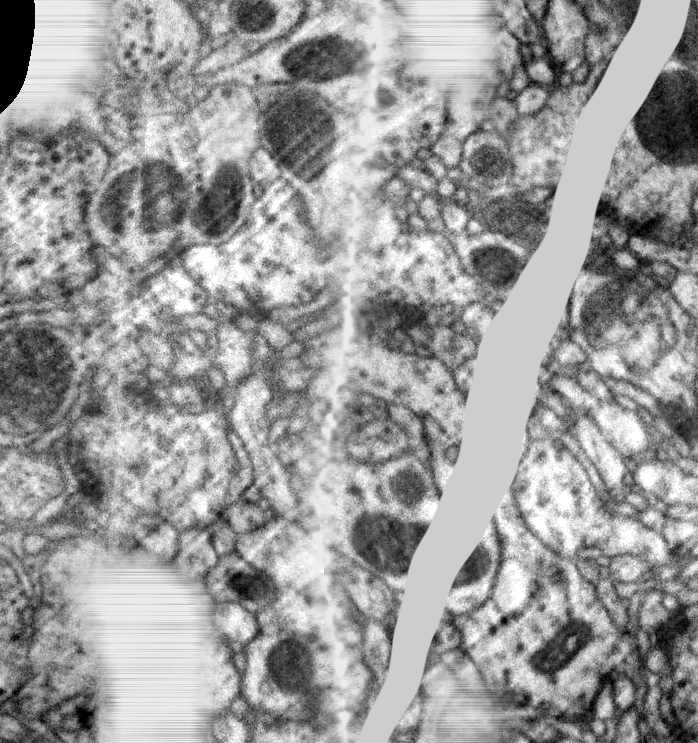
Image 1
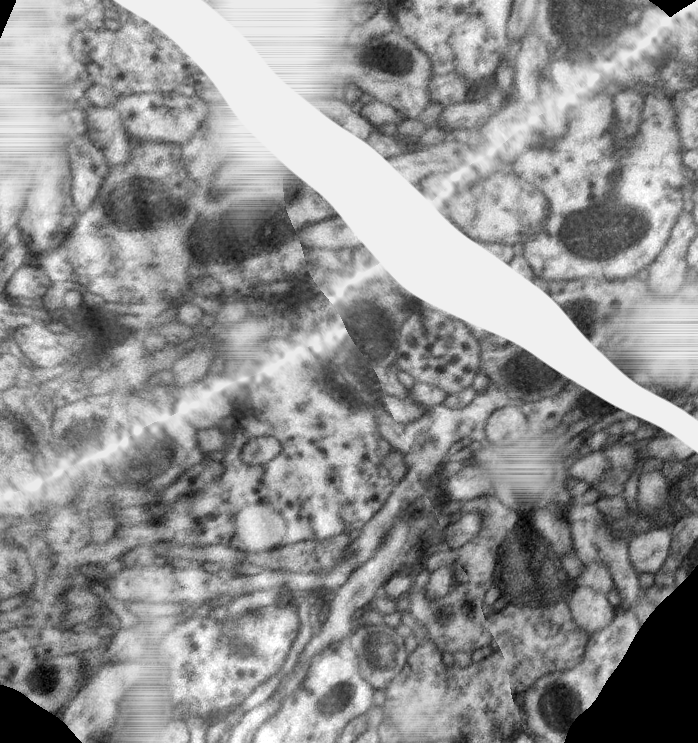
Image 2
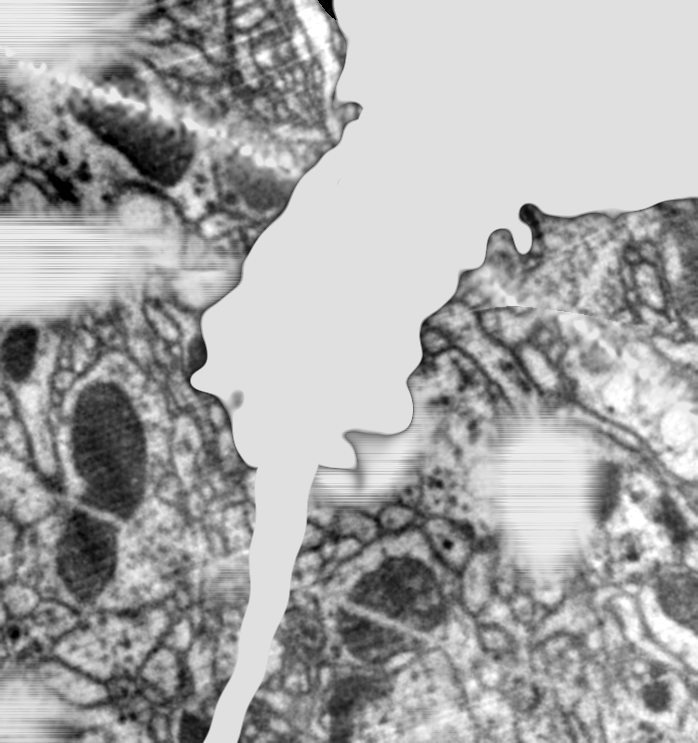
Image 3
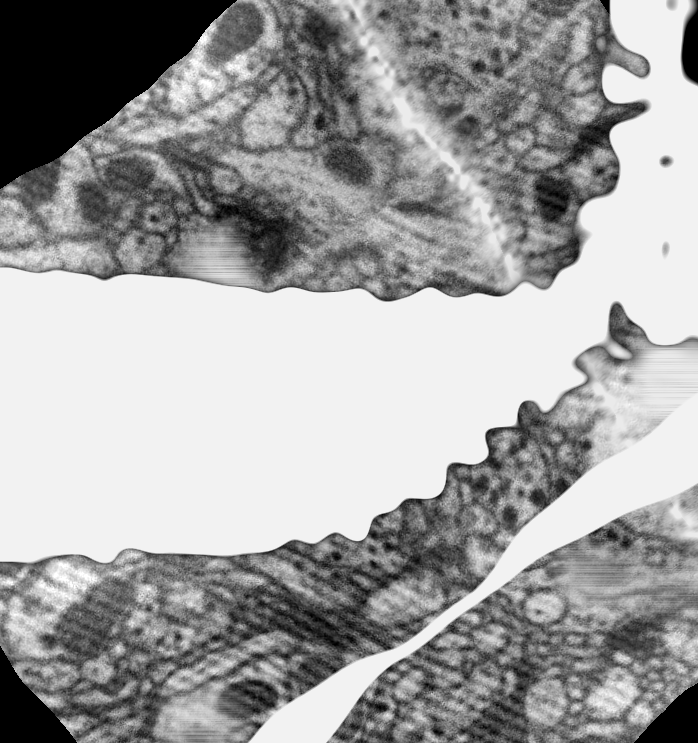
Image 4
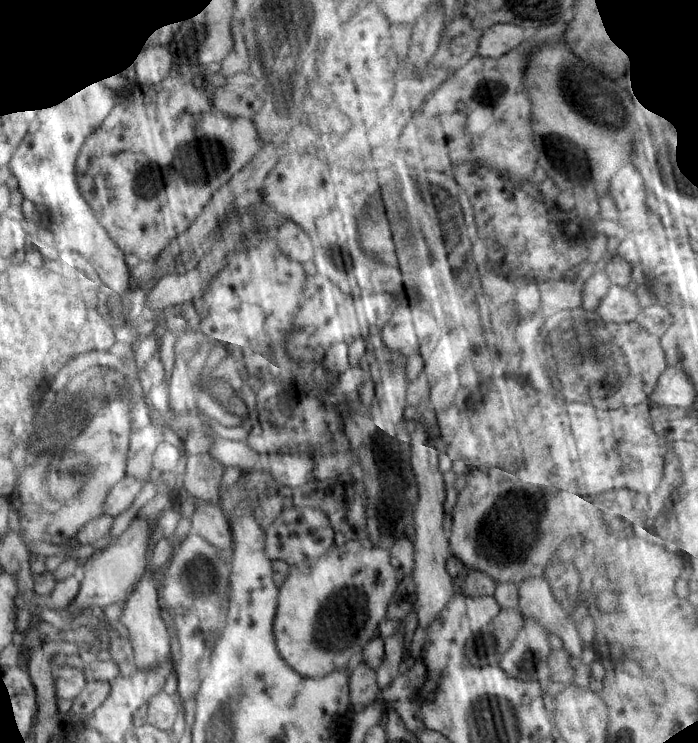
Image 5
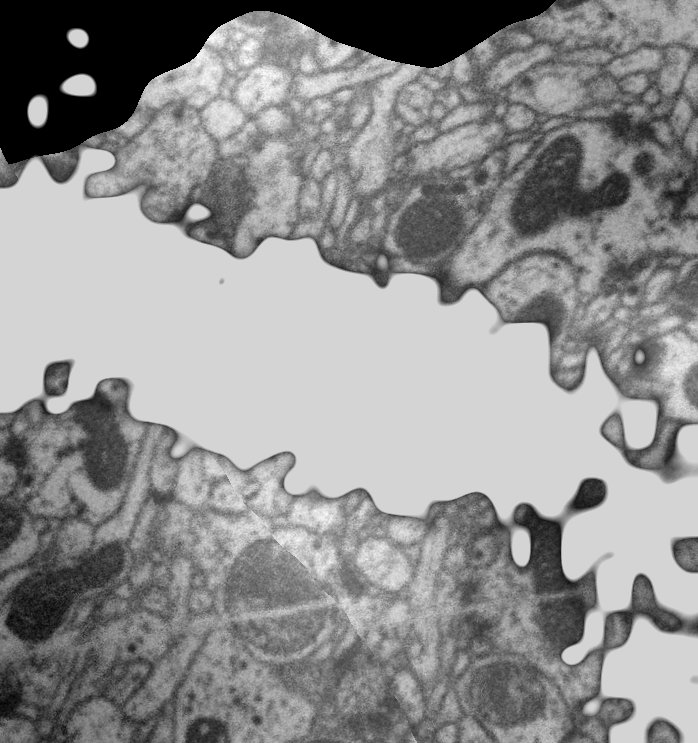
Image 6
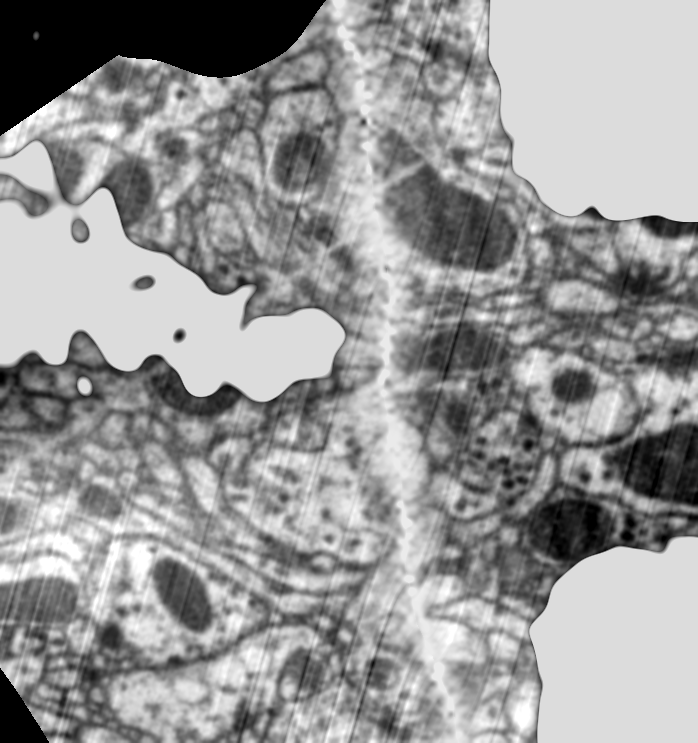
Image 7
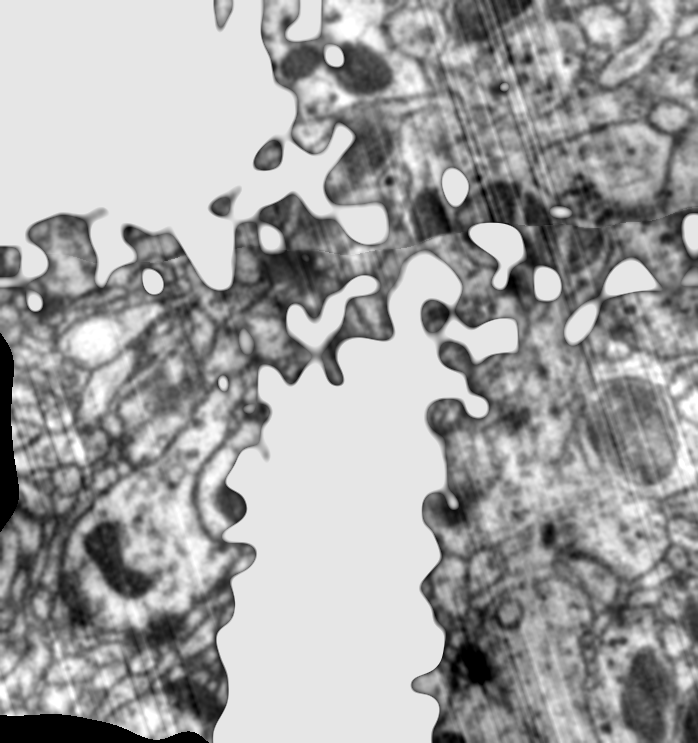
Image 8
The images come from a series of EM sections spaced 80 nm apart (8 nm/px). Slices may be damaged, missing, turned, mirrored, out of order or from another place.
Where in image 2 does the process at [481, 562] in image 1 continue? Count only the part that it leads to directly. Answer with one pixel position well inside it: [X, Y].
[507, 209]

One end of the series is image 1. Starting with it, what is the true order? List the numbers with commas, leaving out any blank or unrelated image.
1, 8, 5, 6, 7, 3, 2, 4

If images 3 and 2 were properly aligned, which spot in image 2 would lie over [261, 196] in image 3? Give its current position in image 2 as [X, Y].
[510, 371]

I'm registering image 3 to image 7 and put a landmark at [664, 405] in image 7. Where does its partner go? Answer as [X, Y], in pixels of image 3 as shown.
[97, 162]

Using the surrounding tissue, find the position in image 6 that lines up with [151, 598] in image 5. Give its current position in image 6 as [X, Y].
[414, 176]

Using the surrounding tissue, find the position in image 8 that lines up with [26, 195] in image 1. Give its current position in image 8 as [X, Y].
[673, 247]

